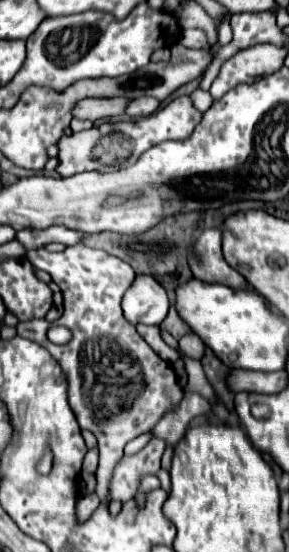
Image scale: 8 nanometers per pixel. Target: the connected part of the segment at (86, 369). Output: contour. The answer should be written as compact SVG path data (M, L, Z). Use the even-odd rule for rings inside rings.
M81 244L67 246L63 252L49 252L47 248L29 250L27 258L35 268L49 272L53 282L59 284L63 290L65 310L55 322L19 322L17 334L37 342L57 360L67 378L67 400L79 426L93 432L99 442L95 494L105 502L109 498L111 482L111 498L127 502L137 492L141 474L159 472L159 462L167 444L165 440L153 436L149 446L131 456L123 456L123 446L139 434L153 432L157 422L167 412L173 412L175 406L183 400L183 388L177 382L173 366L155 354L155 350L137 334L135 326L125 322L121 298L135 280L135 272L127 262L103 250L93 250ZM51 326L69 328L73 334L71 340L61 346L49 342L47 330Z

